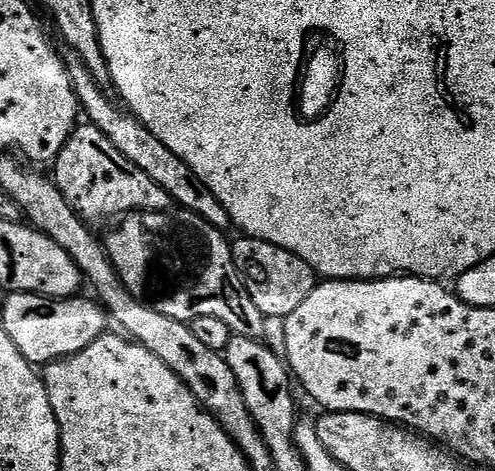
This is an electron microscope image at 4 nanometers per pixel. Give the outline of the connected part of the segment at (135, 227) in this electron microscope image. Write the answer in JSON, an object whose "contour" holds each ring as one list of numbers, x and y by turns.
{"contour":[[181,208,173,212,136,210,115,226,118,227,104,238,106,255,124,288,138,302,187,324,200,316,216,316,216,320,228,324,231,335,255,340,267,337,268,320,252,304,252,296,248,296,236,272,231,243,228,238,226,242,223,231]]}

